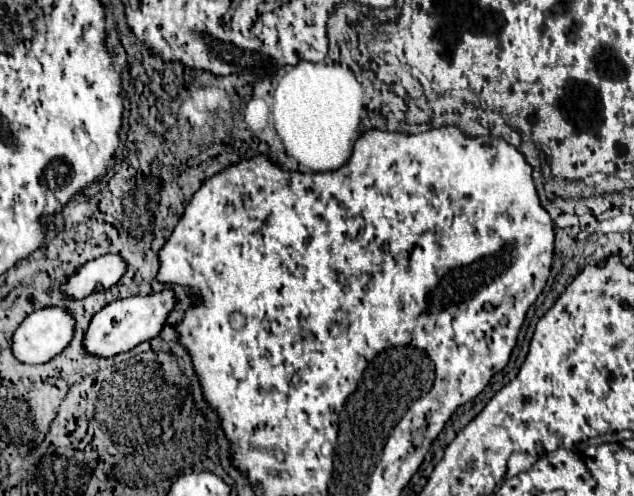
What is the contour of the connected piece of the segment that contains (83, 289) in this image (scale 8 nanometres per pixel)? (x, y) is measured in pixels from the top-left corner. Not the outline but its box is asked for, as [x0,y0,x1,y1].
[61,254,123,300]

